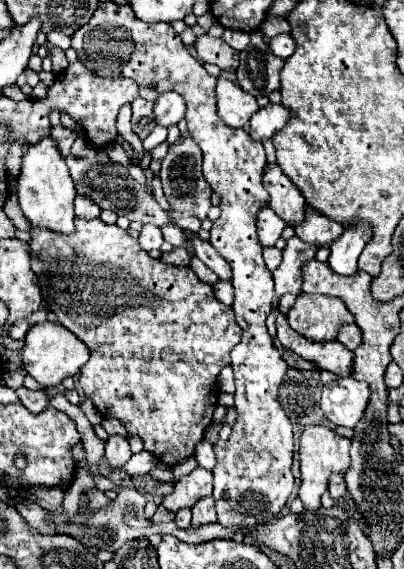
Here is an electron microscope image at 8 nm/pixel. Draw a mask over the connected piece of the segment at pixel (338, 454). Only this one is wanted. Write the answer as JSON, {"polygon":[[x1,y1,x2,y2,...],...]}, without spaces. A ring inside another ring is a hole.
{"polygon":[[314,425,314,427,306,427,302,437,300,437,300,473,302,473,302,483,298,489,298,497,304,503,304,511,306,513,316,513,322,503,320,497,328,491,328,481,332,475,344,475,350,467,350,439,338,437,332,429,322,427,322,425]]}

